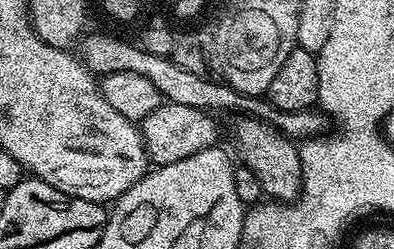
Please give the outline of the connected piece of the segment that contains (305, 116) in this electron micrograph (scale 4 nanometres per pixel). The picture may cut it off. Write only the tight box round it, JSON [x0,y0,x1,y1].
[83,31,323,141]

